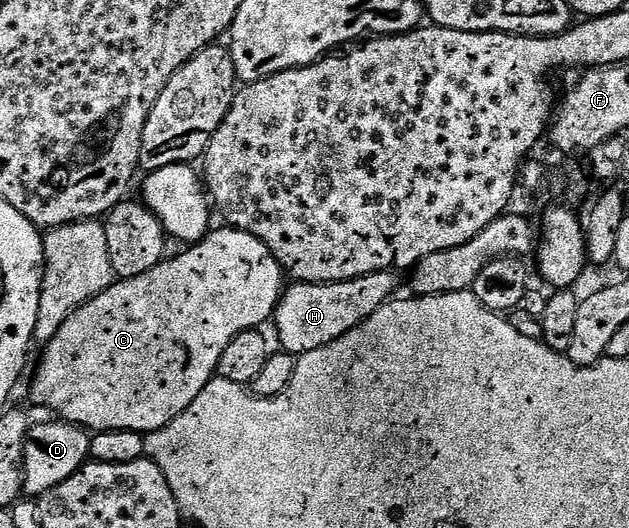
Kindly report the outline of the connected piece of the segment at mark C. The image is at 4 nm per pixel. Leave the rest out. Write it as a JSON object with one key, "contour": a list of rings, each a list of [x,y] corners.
{"contour":[[[222,226],[219,232],[213,231],[197,246],[190,246],[182,251],[186,252],[180,253],[175,260],[170,258],[157,264],[148,274],[140,274],[131,280],[118,280],[111,284],[99,296],[82,305],[66,319],[64,326],[60,326],[60,330],[53,339],[45,345],[46,353],[43,354],[42,361],[38,364],[34,385],[30,388],[31,398],[40,407],[54,412],[50,414],[57,414],[68,424],[80,424],[94,434],[112,430],[132,430],[147,434],[171,424],[179,414],[189,410],[194,400],[199,399],[209,389],[210,381],[215,379],[218,363],[224,350],[228,350],[228,346],[242,332],[261,329],[263,327],[261,324],[265,320],[267,323],[273,317],[274,311],[278,308],[278,301],[281,300],[284,293],[284,283],[282,284],[284,273],[274,255],[268,250],[268,246],[260,242],[260,238],[229,226]]]}

